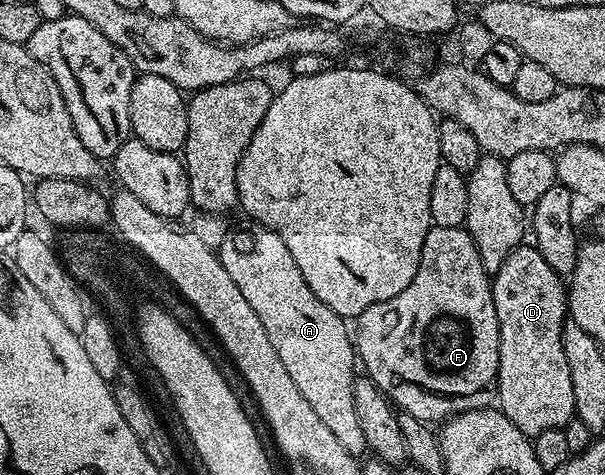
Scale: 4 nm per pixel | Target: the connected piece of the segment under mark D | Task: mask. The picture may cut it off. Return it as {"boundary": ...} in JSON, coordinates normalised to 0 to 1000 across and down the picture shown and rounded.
{"boundary":[[[873,512],[848,528],[812,594],[826,691],[823,859],[874,924],[896,907],[931,903],[952,876],[942,773],[936,766],[936,739],[929,739],[929,697],[939,667],[934,594]]]}

